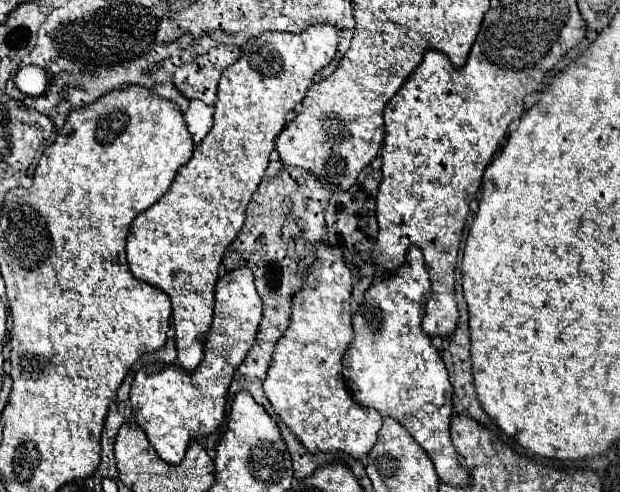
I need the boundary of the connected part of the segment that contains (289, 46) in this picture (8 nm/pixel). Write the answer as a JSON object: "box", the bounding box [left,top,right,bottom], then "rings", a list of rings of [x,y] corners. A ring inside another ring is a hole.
{"box":[126,24,338,370],"rings":[[[314,24],[298,34],[268,32],[250,38],[242,48],[240,58],[230,64],[220,76],[212,130],[194,150],[190,162],[178,170],[168,192],[148,210],[140,212],[130,224],[130,234],[126,242],[128,266],[138,280],[156,286],[170,296],[178,362],[184,370],[194,370],[204,356],[206,332],[212,326],[218,266],[222,262],[226,246],[232,244],[244,224],[246,206],[268,168],[270,152],[276,146],[276,138],[284,130],[288,114],[294,112],[294,108],[306,96],[306,90],[312,86],[314,74],[334,58],[336,46],[338,34],[328,24]]]}

